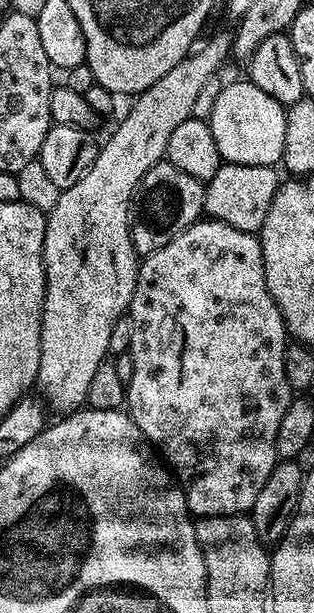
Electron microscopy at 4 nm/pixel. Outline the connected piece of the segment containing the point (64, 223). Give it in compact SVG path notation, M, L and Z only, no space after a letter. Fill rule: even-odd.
M230 29L213 35L201 50L196 49L173 64L173 68L169 68L169 72L165 72L165 76L157 80L157 84L138 95L132 101L135 103L132 104L131 111L116 124L115 131L108 136L107 143L99 146L99 155L93 160L89 172L85 172L85 176L81 176L81 180L77 180L73 188L61 190L57 204L47 214L43 245L47 287L41 316L41 358L37 390L43 393L42 401L50 409L52 406L56 410L56 415L66 416L86 403L93 372L97 372L97 368L108 357L113 324L117 324L117 320L128 313L140 264L131 243L131 211L135 191L139 189L145 172L164 161L169 136L173 136L175 129L184 120L192 117L193 104L197 104L201 88L205 88L205 84L209 84L209 80L220 73L218 70L222 68L223 61L232 57L232 41Z

